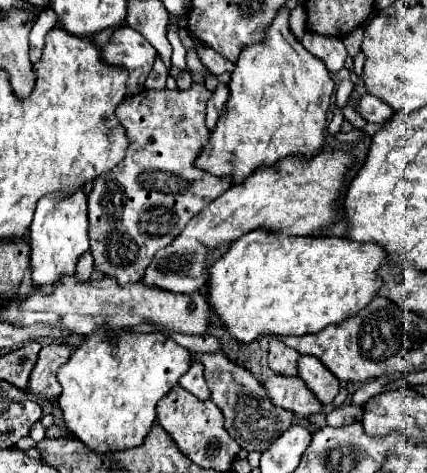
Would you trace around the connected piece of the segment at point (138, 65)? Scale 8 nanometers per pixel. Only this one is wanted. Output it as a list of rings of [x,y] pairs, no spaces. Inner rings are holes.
[[[118,27],[102,49],[102,61],[128,71],[128,97],[144,91],[144,81],[152,71],[156,49],[130,27]]]

